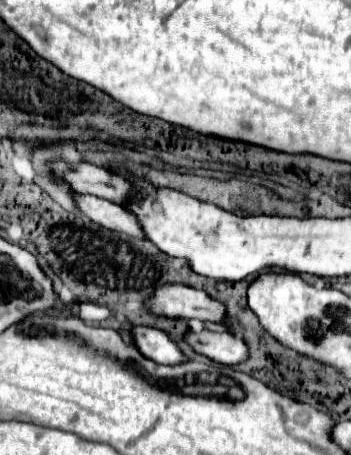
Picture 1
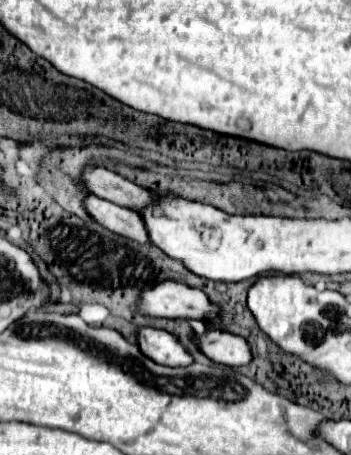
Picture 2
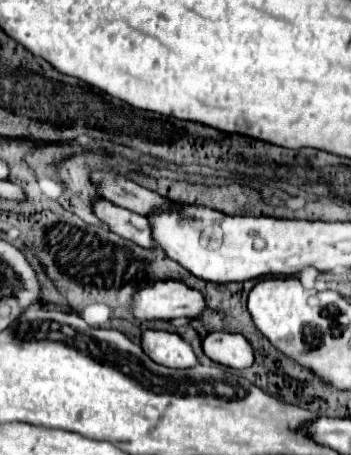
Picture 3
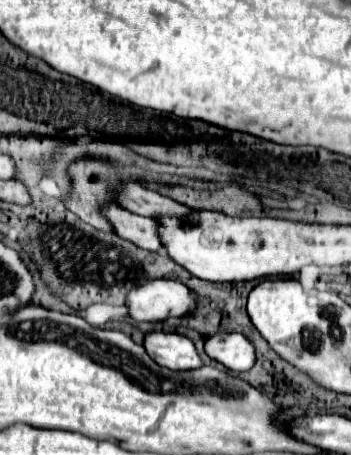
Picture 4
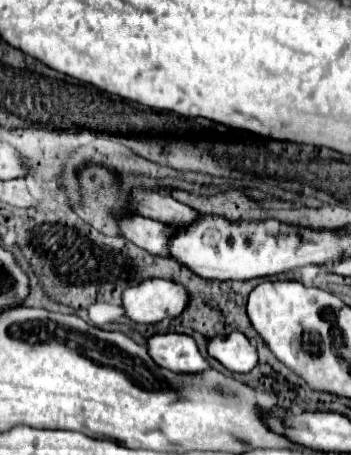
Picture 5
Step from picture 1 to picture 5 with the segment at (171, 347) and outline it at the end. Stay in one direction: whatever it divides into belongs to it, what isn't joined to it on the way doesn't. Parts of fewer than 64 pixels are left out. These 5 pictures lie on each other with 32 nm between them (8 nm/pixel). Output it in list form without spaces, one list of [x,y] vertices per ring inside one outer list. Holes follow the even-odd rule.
[[[154,334],[148,340],[148,352],[158,366],[176,374],[200,374],[210,370],[194,338],[186,334]]]

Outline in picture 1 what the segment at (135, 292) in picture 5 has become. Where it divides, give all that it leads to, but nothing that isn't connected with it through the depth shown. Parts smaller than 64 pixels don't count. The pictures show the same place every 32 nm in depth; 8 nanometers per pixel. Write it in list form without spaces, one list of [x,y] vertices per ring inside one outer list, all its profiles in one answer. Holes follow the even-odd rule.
[[[162,284],[146,300],[144,306],[156,316],[168,318],[196,318],[202,322],[224,320],[224,306],[210,298],[204,290],[196,290],[184,284]]]

